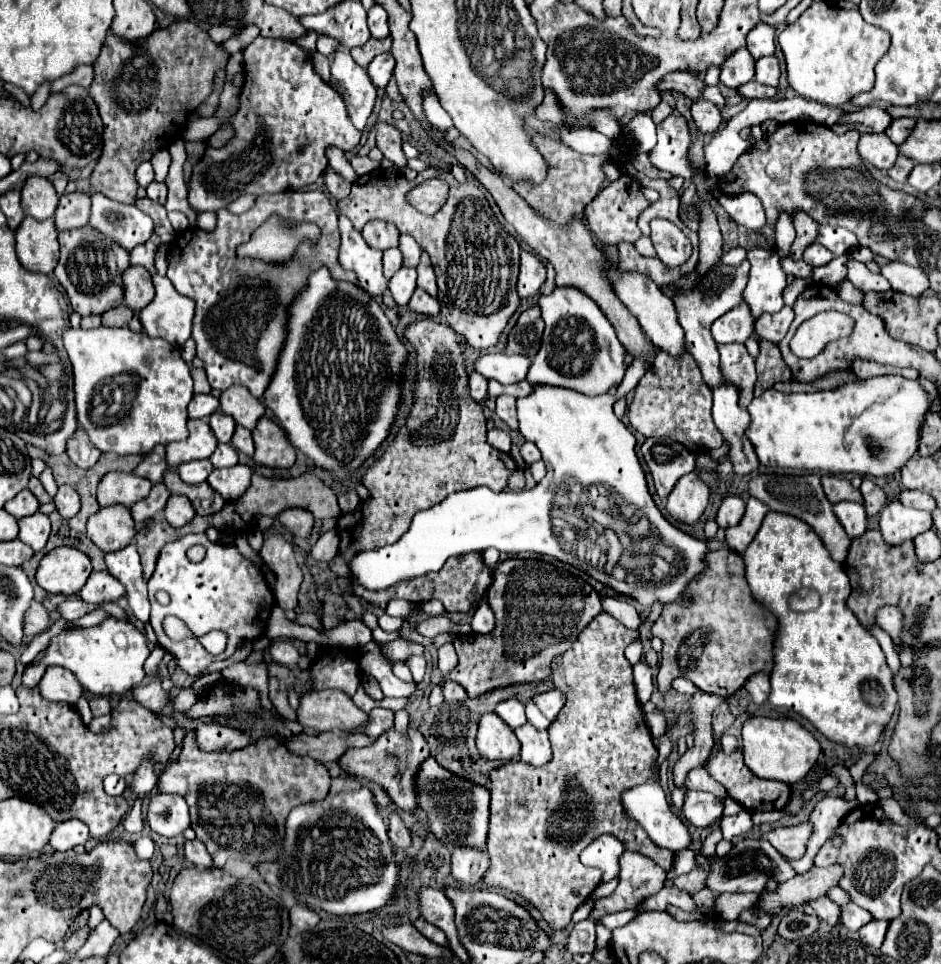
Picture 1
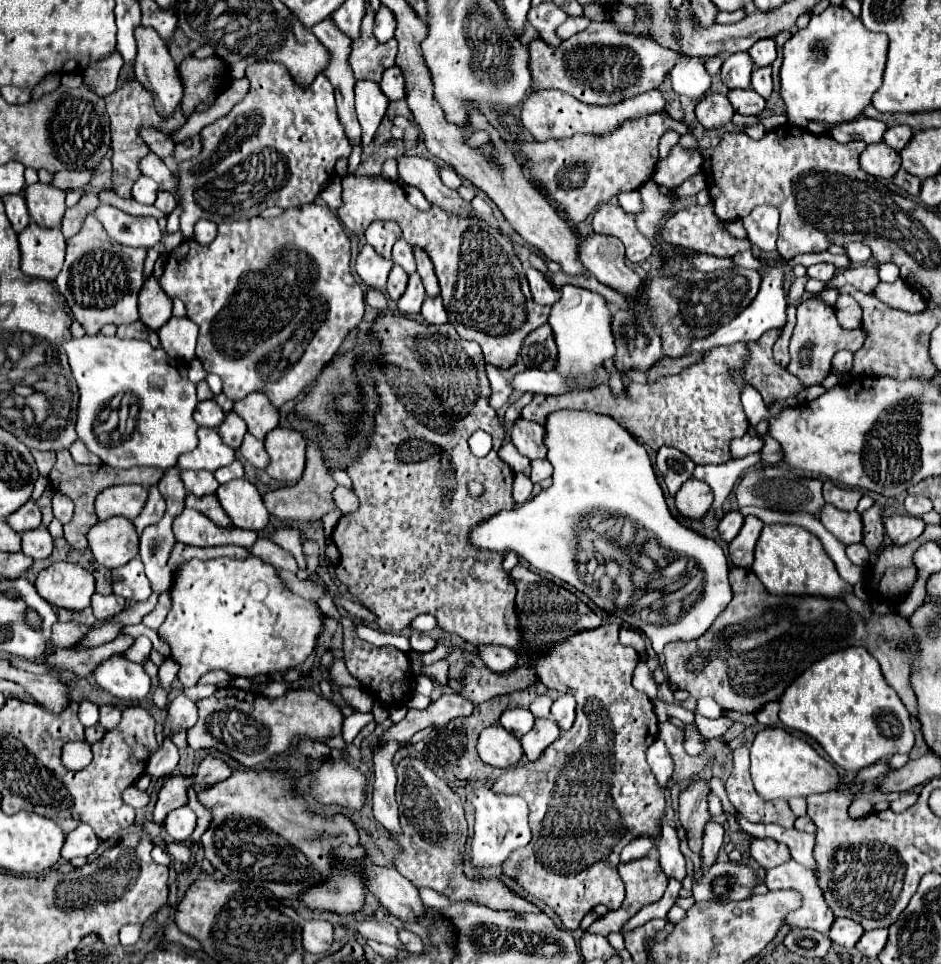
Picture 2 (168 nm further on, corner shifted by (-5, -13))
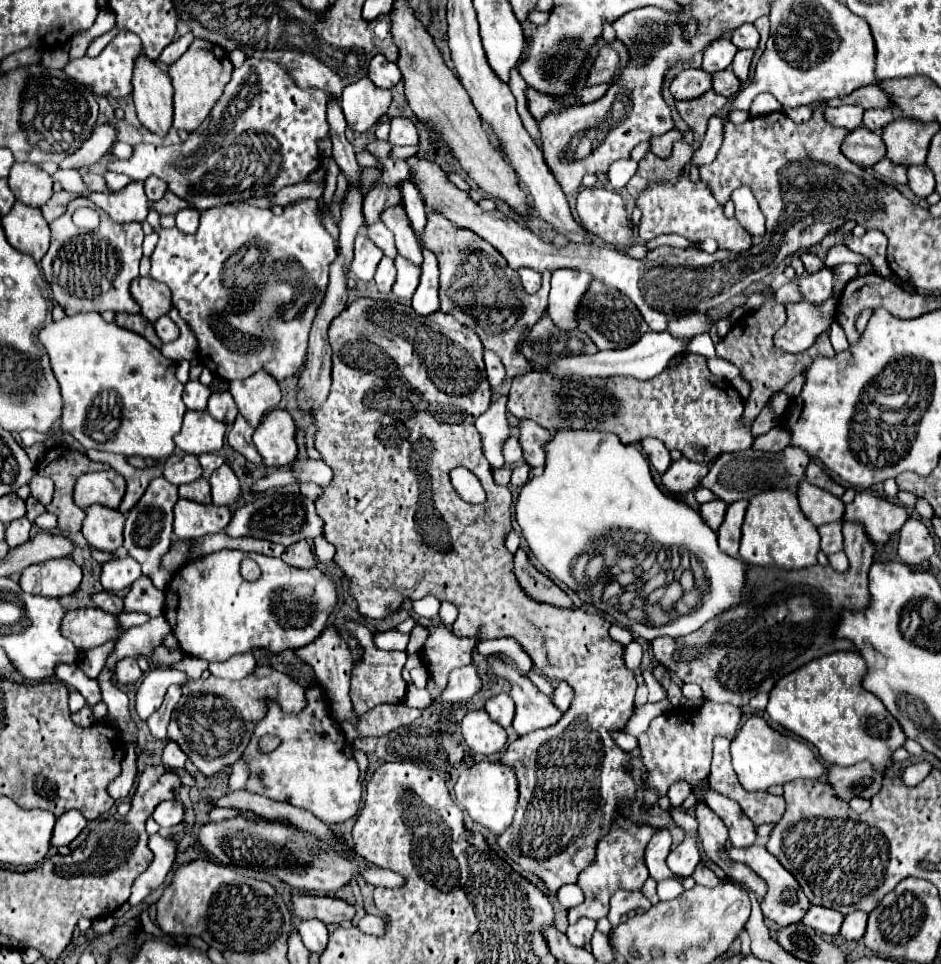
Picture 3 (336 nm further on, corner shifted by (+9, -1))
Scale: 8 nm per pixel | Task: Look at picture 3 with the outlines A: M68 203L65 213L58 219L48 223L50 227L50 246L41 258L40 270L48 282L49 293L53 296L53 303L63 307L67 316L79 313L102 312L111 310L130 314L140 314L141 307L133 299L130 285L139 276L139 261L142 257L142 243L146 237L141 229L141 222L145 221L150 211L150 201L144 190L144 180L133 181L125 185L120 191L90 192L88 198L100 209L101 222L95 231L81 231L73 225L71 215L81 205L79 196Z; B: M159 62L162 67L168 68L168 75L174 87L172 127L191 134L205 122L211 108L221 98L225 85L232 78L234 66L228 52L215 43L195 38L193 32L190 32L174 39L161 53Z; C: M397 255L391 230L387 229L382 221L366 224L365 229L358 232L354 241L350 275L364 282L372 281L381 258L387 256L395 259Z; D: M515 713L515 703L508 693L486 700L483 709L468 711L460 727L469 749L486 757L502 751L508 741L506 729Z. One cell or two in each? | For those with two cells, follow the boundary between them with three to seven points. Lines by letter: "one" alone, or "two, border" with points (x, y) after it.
A: two, border (103, 213), (105, 212), (115, 222), (119, 223), (140, 222)
B: two, border (196, 38), (176, 60), (166, 67)
C: two, border (364, 229), (366, 236), (383, 255)
D: two, border (484, 707), (488, 715), (505, 729)

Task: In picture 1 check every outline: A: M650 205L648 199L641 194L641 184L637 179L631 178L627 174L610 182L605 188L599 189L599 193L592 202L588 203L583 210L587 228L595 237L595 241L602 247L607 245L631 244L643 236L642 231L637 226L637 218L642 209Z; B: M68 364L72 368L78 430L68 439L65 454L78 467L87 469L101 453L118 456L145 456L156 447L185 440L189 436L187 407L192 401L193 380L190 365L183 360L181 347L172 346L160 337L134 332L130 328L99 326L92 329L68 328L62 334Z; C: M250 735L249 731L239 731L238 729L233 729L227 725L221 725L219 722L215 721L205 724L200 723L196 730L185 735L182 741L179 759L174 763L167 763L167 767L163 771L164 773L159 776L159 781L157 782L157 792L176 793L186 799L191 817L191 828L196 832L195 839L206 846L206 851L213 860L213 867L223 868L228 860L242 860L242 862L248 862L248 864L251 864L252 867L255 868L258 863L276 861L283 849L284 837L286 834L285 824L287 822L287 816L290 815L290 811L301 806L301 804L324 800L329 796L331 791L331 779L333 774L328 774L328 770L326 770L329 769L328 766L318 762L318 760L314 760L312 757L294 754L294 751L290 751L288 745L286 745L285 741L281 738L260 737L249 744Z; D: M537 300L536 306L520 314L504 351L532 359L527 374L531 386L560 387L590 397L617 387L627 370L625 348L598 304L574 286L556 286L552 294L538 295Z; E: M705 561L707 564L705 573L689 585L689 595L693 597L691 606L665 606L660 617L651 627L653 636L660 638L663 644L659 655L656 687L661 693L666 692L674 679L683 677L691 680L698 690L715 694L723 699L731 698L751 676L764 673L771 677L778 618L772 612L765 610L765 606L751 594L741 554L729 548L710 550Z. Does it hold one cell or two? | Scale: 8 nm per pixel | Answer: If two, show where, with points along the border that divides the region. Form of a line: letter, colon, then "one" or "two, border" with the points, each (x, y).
A: one
B: two, border (79, 424), (85, 431), (87, 438), (101, 452)
C: two, border (194, 731), (194, 743), (204, 752), (230, 752), (249, 744)
D: two, border (537, 304), (544, 328), (539, 350), (532, 360)
E: one

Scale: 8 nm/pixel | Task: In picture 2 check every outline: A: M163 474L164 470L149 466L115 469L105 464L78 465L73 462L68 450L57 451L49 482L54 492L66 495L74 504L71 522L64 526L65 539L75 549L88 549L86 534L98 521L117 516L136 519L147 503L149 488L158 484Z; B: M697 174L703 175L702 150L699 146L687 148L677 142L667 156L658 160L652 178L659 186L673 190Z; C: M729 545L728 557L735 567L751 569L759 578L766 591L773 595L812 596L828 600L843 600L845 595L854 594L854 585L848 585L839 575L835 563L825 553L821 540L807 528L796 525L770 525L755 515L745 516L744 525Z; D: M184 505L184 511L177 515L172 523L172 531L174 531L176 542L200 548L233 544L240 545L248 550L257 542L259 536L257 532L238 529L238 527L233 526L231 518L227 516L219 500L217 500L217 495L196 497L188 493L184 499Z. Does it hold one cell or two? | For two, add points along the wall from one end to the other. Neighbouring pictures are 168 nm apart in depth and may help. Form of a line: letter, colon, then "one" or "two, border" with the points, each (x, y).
A: two, border (148, 489), (136, 483), (107, 486), (94, 500), (93, 507), (99, 520)
B: one
C: two, border (766, 525), (760, 530), (756, 540), (751, 568)
D: two, border (185, 508), (190, 507), (202, 512), (218, 526), (232, 526)

